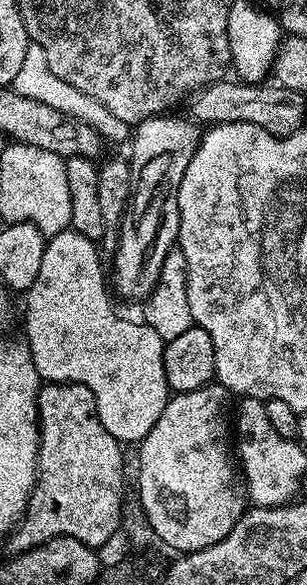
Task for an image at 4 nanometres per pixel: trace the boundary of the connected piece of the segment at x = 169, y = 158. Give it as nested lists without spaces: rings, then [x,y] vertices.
[[[167,113],[152,115],[150,119],[136,123],[133,127],[133,138],[129,143],[131,200],[128,201],[127,211],[119,222],[119,244],[113,253],[113,259],[115,259],[113,291],[118,298],[120,295],[123,299],[146,300],[158,284],[166,255],[176,246],[179,238],[179,186],[181,177],[185,177],[185,169],[189,169],[189,161],[193,161],[195,144],[201,138],[201,127],[190,118],[170,119],[171,117]]]

